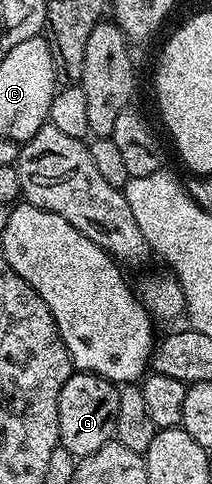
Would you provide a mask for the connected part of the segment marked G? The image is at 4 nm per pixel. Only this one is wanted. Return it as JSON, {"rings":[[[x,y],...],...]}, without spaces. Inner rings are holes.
{"rings":[[[78,371],[64,381],[58,402],[58,441],[75,457],[96,453],[100,445],[114,439],[116,413],[120,413],[118,387],[104,377],[91,375],[88,371]]]}

